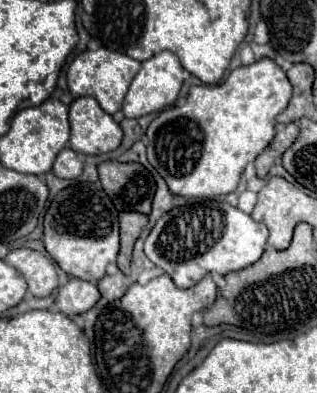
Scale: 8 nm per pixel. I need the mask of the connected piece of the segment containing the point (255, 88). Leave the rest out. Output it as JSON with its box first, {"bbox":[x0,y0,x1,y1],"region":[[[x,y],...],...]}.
{"bbox":[147,59,291,199],"region":[[[273,59],[237,67],[217,87],[191,87],[183,107],[165,109],[149,123],[147,159],[173,195],[203,199],[229,195],[237,189],[245,169],[254,165],[255,157],[275,137],[275,117],[287,107],[289,99],[291,83]]]}

